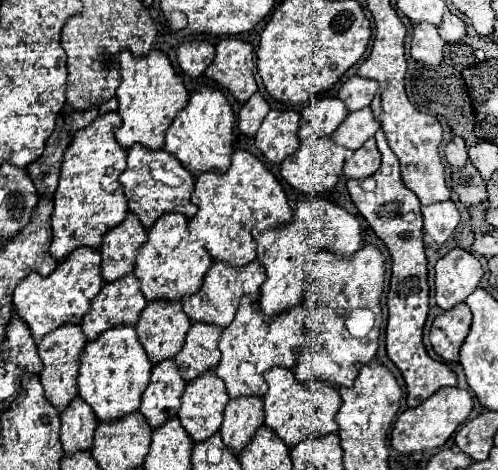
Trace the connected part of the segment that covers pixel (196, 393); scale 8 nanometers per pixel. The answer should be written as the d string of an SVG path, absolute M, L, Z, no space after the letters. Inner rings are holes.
M209 369L187 383L177 417L193 441L205 441L211 433L219 431L227 403L225 383L217 377L215 369Z

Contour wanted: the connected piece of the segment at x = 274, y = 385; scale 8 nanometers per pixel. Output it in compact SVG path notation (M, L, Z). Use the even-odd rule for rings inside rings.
M273 367L267 371L265 381L269 385L265 401L265 425L269 425L289 447L297 441L319 433L335 433L339 427L335 423L335 415L341 407L339 391L329 385L329 381L307 381L301 383L295 379L293 371L287 367Z

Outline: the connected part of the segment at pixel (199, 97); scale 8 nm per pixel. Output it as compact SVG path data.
M201 85L191 95L187 105L177 113L165 135L165 149L173 153L193 175L205 171L225 171L231 163L233 141L233 111L227 97L215 87Z

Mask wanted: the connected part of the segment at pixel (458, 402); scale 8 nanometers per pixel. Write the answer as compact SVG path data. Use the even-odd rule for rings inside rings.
M443 387L443 389L435 391L429 399L425 399L419 407L407 409L397 417L395 427L391 431L391 445L393 445L393 449L397 449L401 453L427 451L427 449L441 447L455 433L455 429L463 421L467 421L471 409L473 409L473 399L471 399L469 391L459 389L459 387Z

